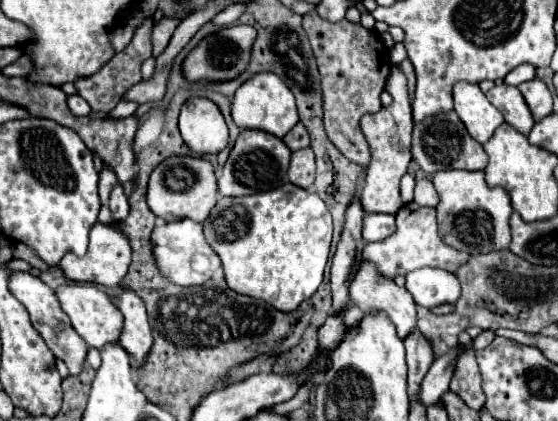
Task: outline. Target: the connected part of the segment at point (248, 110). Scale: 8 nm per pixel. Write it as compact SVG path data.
M256 73L252 79L242 83L234 93L232 119L240 129L260 129L276 137L284 137L296 123L298 111L294 95L288 91L286 83L274 73Z

